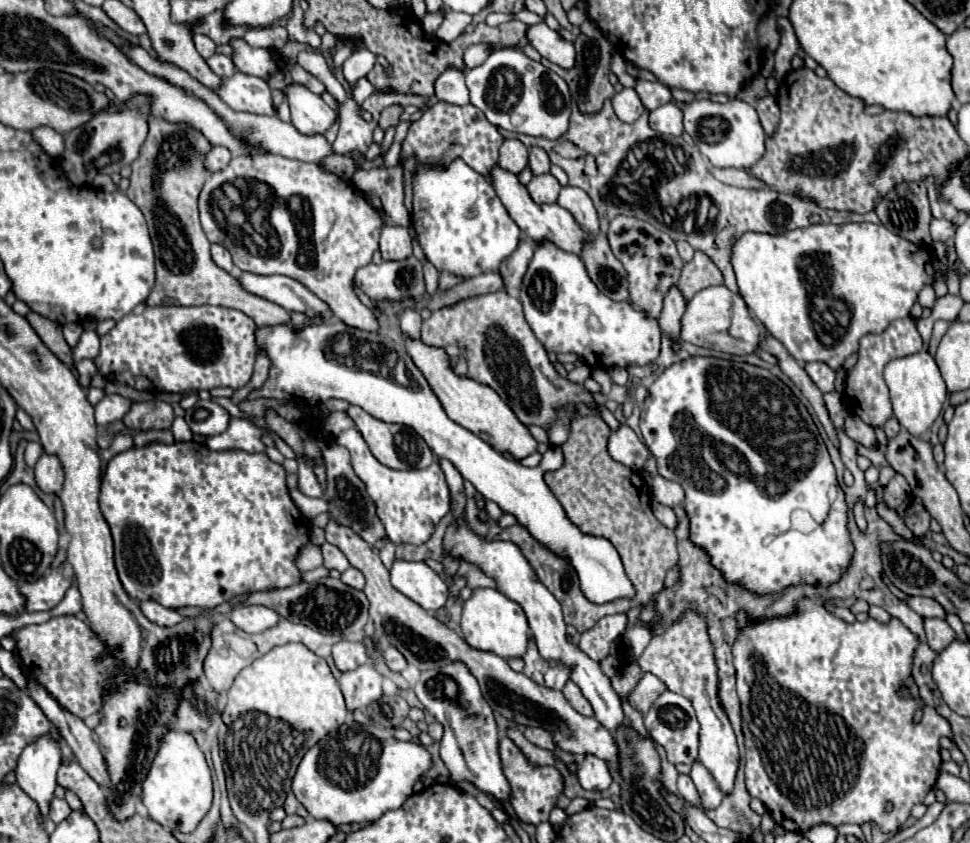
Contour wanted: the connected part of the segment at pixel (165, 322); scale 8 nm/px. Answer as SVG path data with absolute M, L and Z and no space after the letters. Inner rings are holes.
M140 306L126 314L116 326L100 338L100 354L94 360L106 380L126 382L138 390L162 390L162 392L188 392L188 390L210 390L216 386L242 388L254 370L256 324L240 310L222 306Z

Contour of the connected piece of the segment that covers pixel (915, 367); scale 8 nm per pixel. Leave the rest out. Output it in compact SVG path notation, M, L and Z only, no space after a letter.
M916 352L912 356L890 360L884 368L884 380L890 388L894 416L898 418L900 426L904 426L912 436L926 434L934 420L940 416L942 404L948 394L934 358L928 352Z

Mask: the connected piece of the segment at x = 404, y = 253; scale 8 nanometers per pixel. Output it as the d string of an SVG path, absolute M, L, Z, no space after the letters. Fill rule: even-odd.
M384 226L380 236L380 252L384 260L404 260L412 256L408 230L402 226Z

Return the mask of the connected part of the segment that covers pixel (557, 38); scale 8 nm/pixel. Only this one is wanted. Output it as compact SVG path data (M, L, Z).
M536 24L528 28L530 44L540 52L542 58L558 64L564 70L572 70L576 64L574 44L564 40L556 30L550 30L546 24Z

